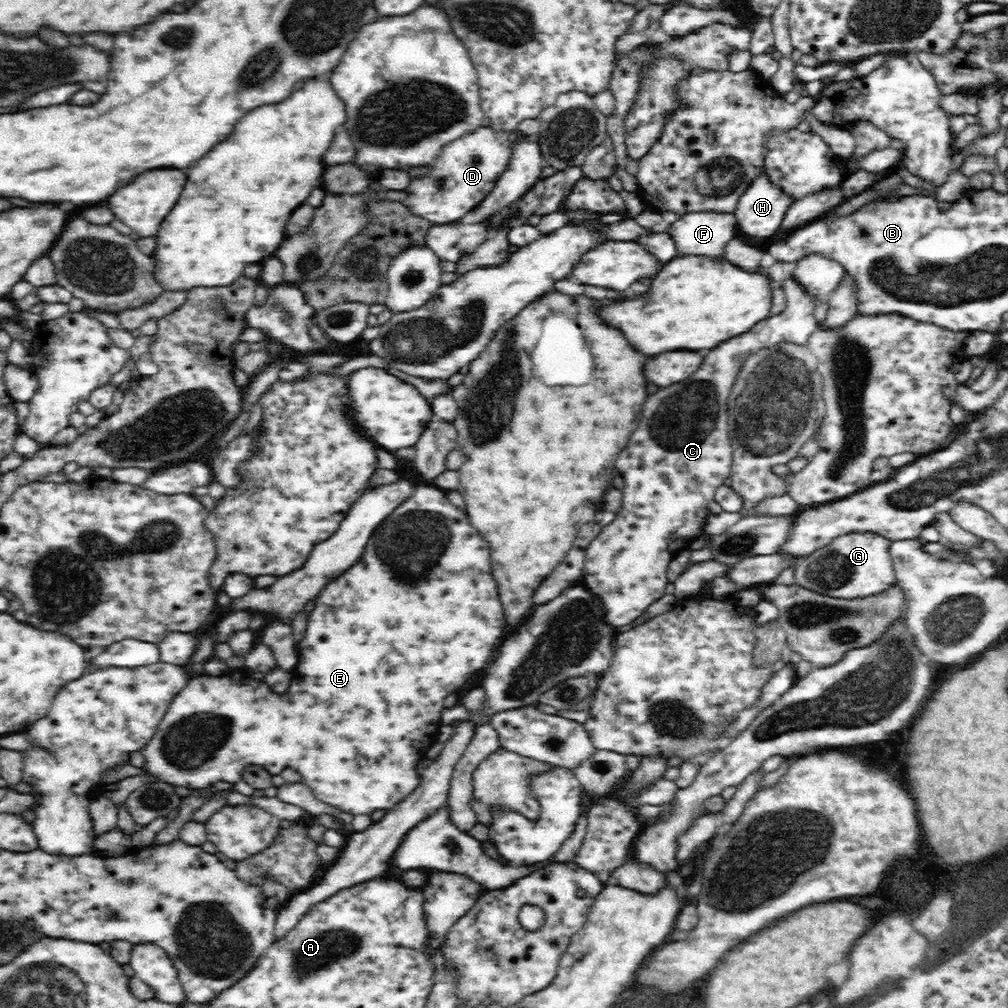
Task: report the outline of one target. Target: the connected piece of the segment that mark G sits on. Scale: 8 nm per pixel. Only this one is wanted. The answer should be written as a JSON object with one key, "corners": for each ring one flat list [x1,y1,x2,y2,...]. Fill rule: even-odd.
{"corners":[[852,533,837,538,832,544,816,549,795,564,795,582,807,590,836,599,880,596,897,586,893,560,888,554,890,542,890,539,874,533]]}

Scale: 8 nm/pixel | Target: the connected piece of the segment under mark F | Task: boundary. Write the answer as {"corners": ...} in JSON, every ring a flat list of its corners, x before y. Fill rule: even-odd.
{"corners":[[690,213,684,215,684,218,674,220,668,228,668,234,676,244,678,256,706,256,714,262,720,262,726,256,724,250,726,250,728,242,736,236,734,224,736,222,734,222,733,214,729,214,728,218,724,218,724,216,716,216,714,213]]}

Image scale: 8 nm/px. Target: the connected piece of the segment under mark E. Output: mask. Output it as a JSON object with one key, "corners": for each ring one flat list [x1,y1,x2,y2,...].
{"corners":[[432,484,428,486,418,485,412,496,401,502,380,524,373,529,372,536,368,539,364,550,358,560,336,576,324,582,318,596,314,599,314,608,306,616,306,632,299,643,299,661,291,671,292,684,284,694,272,692,266,684,260,684,258,680,240,678,238,672,230,676,212,676,202,674,202,678,192,678,184,685,184,688,174,695,172,702,161,718,156,733,146,742,146,746,140,748,146,763,142,769,144,782,156,781,174,788,189,788,194,791,210,789,219,782,242,782,242,774,248,766,262,766,268,770,268,774,282,774,286,768,296,770,310,790,326,804,346,812,346,814,364,814,370,816,378,810,392,810,396,804,400,804,406,796,410,797,416,789,422,785,423,770,420,760,424,758,426,750,432,746,432,736,438,732,432,724,440,724,442,720,442,708,444,700,450,694,444,692,458,692,462,690,472,676,476,676,480,670,484,670,486,662,494,662,498,650,502,646,502,640,506,636,504,616,502,616,502,604,496,594,496,582,490,574,490,550,484,538,476,528,470,526,432,526,432,512,446,512,450,514,450,504,444,498,444,490,440,492,438,487]]}

